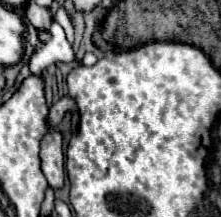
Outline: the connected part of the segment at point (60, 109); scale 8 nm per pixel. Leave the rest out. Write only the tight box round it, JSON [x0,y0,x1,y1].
[49,96,77,128]

